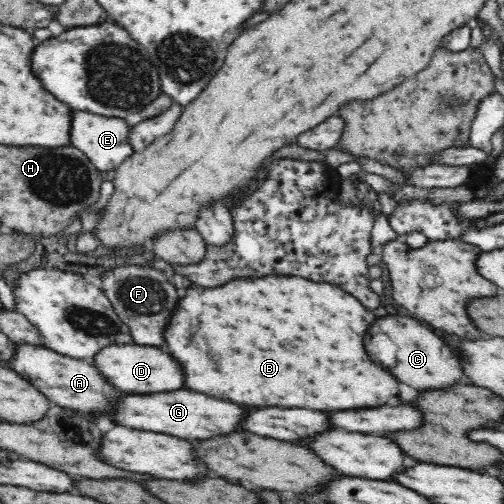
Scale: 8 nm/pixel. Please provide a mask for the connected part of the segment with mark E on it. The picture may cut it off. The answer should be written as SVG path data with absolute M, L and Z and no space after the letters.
M74 112L74 122L72 122L72 144L80 148L92 164L101 171L116 170L127 158L132 156L134 147L131 143L130 126L124 118L106 116L96 116L90 112Z

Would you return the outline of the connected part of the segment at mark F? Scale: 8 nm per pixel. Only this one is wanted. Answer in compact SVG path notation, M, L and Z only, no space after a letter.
M112 268L102 276L102 289L112 305L119 312L120 319L132 329L132 337L136 344L144 346L164 346L166 344L166 328L168 328L168 316L172 320L172 314L180 306L180 296L176 286L168 282L168 276L162 270L156 268Z

